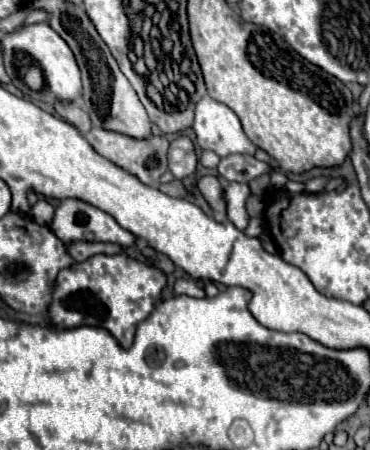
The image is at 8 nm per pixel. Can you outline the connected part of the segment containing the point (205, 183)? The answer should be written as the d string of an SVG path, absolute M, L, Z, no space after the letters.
M201 176L197 182L203 198L209 202L213 210L213 218L217 222L227 220L227 210L225 210L225 200L223 200L223 184L219 182L217 176Z

